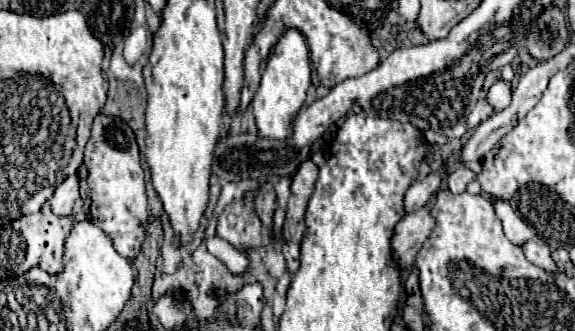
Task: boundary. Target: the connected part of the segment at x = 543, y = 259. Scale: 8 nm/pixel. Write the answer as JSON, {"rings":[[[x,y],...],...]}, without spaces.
{"rings":[[[537,238],[537,242],[529,242],[529,246],[523,246],[523,252],[529,258],[529,262],[533,262],[535,266],[543,268],[545,272],[549,272],[553,276],[559,274],[559,268],[557,268],[557,264],[553,262],[553,258],[549,254],[549,246],[543,240]]]}

